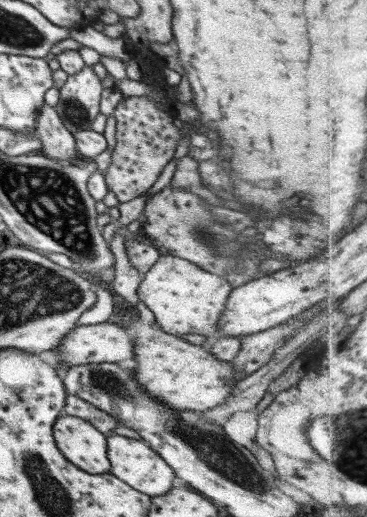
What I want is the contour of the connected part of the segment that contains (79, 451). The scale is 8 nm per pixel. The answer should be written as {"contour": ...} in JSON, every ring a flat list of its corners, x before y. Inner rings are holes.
{"contour":[[63,414,53,425,58,450,71,464,92,475,111,473,107,436,78,417]]}

